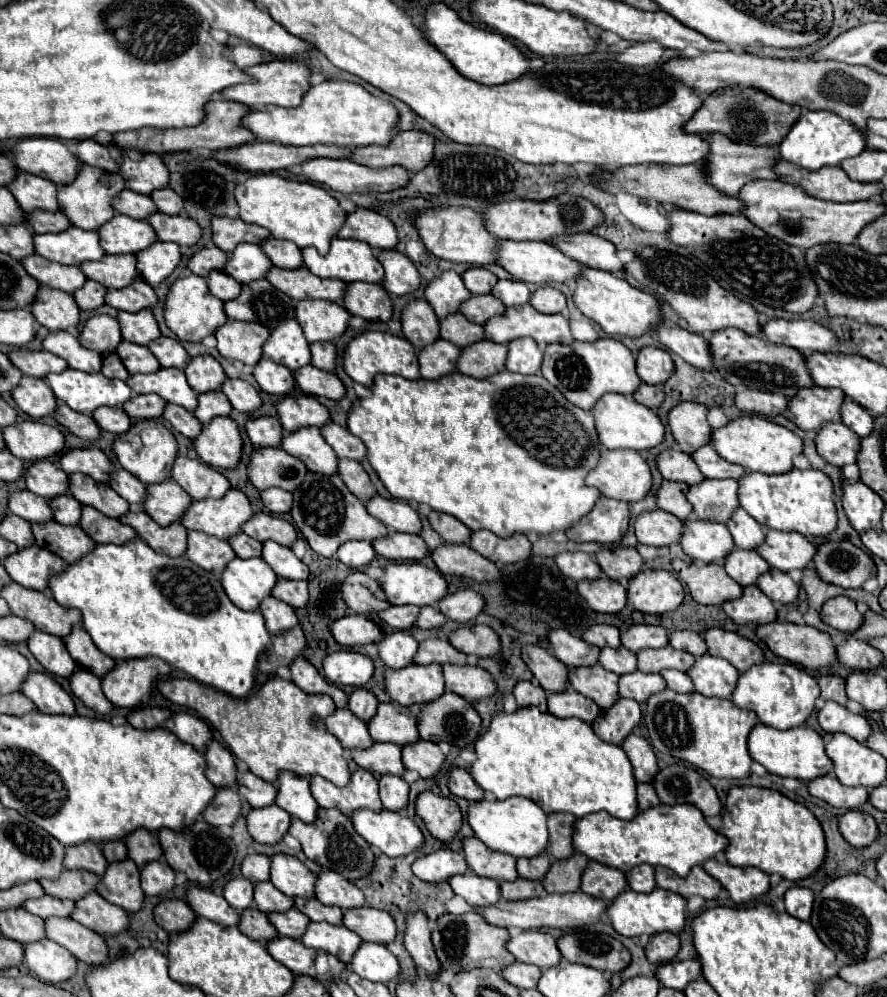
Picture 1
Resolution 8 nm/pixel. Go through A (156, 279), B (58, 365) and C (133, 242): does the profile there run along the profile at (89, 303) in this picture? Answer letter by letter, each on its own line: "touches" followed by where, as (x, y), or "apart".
A: apart
B: apart
C: apart

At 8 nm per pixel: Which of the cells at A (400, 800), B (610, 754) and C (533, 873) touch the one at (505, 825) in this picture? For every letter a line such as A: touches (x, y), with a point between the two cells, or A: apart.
A: apart
B: touches (520, 796)
C: touches (533, 856)

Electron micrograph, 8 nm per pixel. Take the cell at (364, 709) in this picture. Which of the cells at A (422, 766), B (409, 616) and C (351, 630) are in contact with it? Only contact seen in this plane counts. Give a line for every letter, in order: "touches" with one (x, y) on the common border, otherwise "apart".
A: apart
B: apart
C: apart

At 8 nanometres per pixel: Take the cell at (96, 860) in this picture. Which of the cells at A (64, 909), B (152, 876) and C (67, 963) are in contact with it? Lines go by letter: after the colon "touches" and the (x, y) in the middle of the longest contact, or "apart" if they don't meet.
A: apart
B: apart
C: apart

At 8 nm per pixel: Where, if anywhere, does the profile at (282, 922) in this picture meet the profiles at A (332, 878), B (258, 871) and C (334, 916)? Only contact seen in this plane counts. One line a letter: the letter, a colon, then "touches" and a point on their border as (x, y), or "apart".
A: apart
B: apart
C: touches (302, 912)

